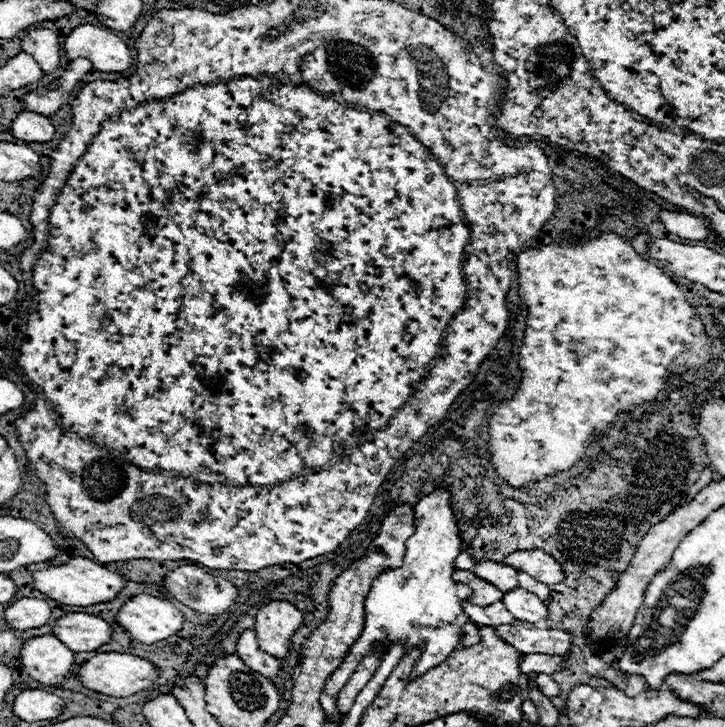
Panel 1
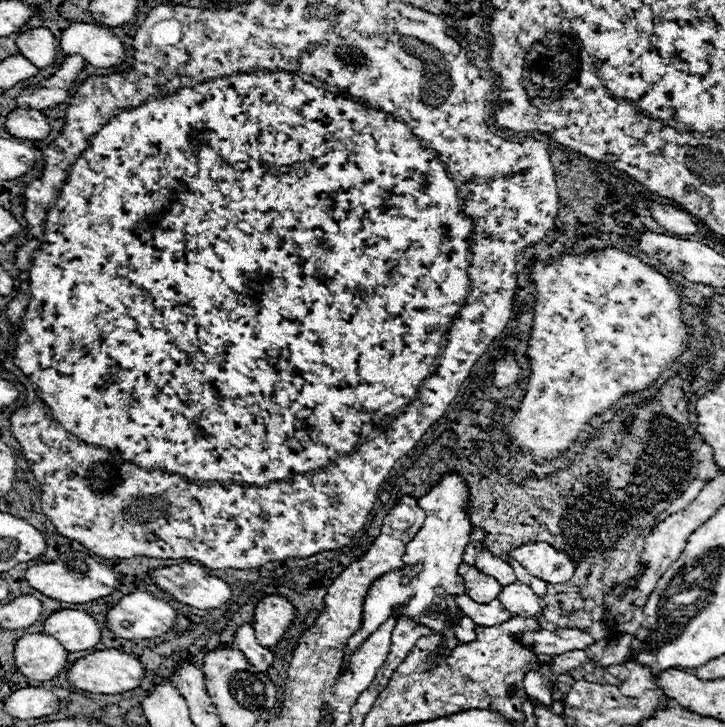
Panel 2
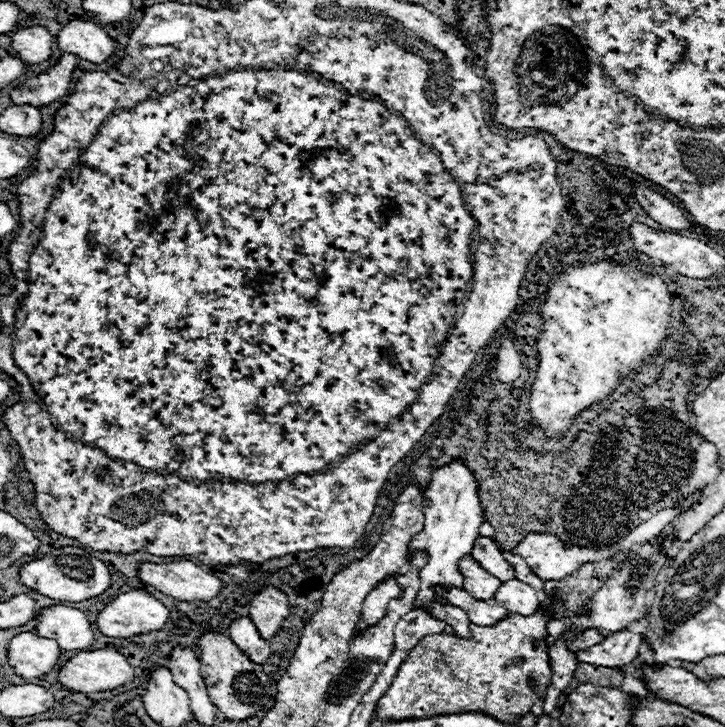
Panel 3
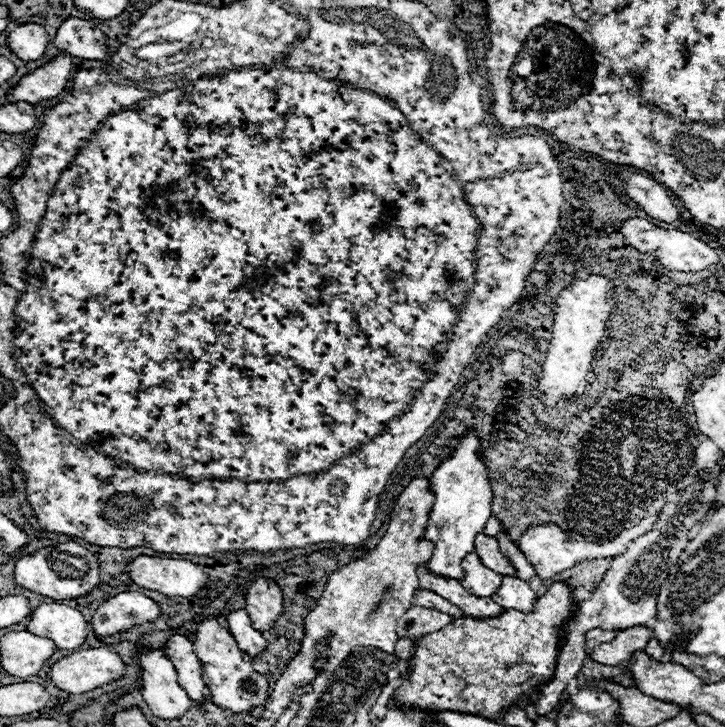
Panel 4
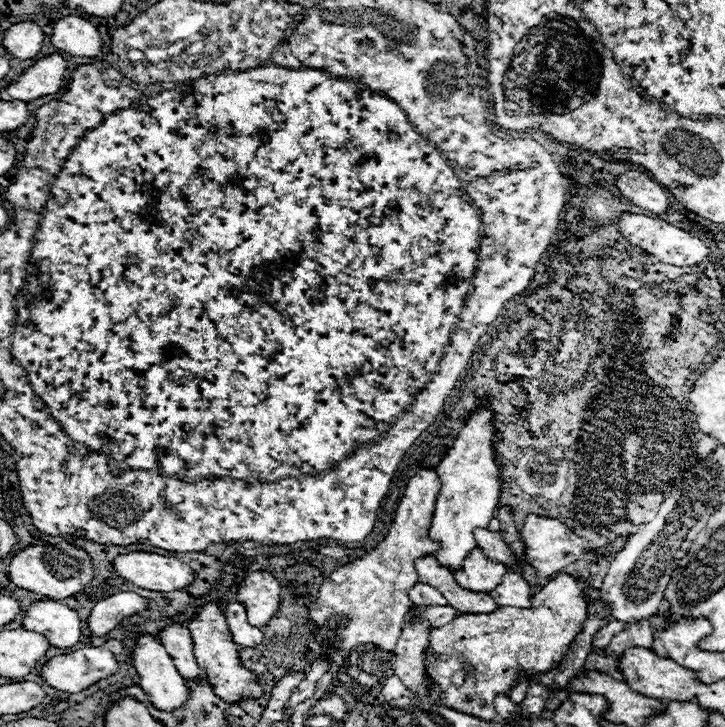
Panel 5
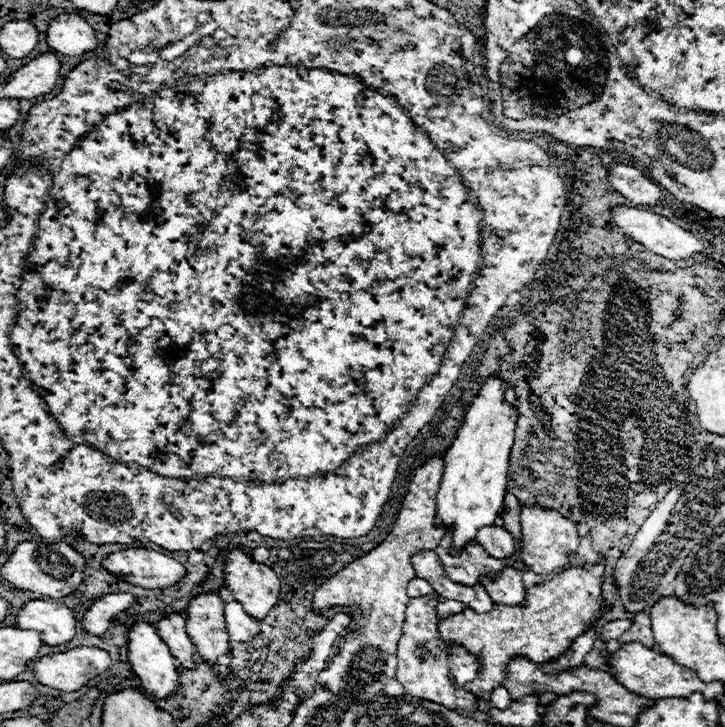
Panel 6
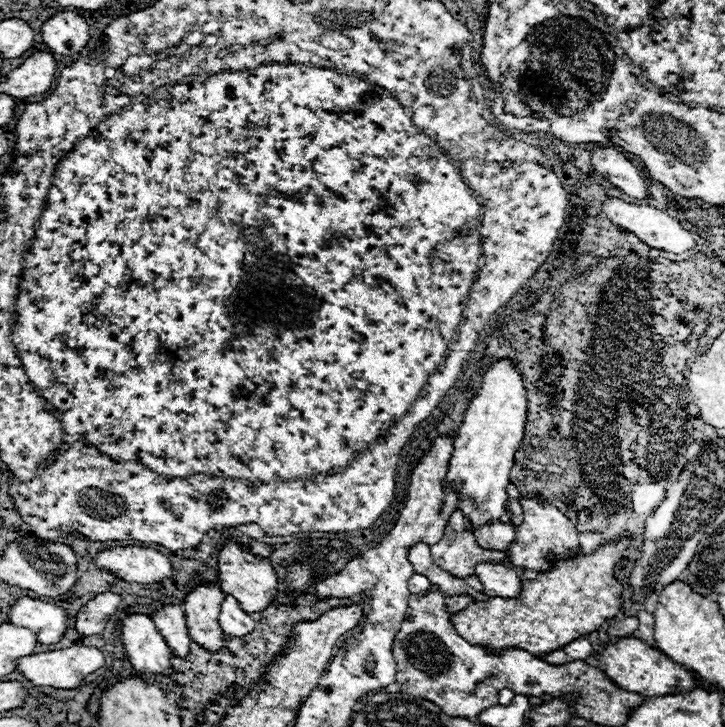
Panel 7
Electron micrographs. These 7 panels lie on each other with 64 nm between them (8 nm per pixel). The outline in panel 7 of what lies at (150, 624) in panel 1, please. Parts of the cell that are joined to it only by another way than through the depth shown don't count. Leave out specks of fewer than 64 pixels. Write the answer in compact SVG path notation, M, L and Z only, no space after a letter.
M104 592L98 594L96 598L92 598L76 616L76 632L84 634L84 636L94 636L94 634L102 634L106 628L106 622L112 614L116 614L118 606L122 602L122 596L112 594L112 592Z

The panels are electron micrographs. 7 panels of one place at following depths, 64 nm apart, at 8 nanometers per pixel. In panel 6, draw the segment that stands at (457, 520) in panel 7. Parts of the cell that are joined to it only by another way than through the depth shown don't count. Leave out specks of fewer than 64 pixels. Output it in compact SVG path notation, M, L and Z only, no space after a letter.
M450 534L444 536L444 540L440 542L440 546L434 550L438 552L444 570L448 570L448 576L464 586L474 586L474 584L482 584L480 576L482 574L500 574L506 568L506 560L496 560L492 558L486 550L480 548L480 544L472 542L472 546L468 546L468 550L464 550L464 554L452 558L448 554L448 546L450 546Z

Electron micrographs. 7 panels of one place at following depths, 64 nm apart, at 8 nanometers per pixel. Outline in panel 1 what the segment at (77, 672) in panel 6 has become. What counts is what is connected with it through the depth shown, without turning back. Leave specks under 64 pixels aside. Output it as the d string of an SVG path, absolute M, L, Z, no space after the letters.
M106 652L106 654L98 654L90 660L86 660L82 666L80 666L80 682L94 690L94 692L100 692L100 694L108 694L108 696L116 696L116 698L128 698L136 692L142 692L146 688L150 688L158 676L160 676L160 670L144 660L144 658L138 658L138 656L132 656L132 654L118 654L118 652Z

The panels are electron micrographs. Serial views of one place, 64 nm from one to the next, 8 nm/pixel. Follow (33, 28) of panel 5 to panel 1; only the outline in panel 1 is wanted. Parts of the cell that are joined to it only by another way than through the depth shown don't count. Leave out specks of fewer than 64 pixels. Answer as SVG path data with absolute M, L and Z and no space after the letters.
M32 30L22 40L22 50L36 58L40 68L50 74L60 66L60 42L52 30Z

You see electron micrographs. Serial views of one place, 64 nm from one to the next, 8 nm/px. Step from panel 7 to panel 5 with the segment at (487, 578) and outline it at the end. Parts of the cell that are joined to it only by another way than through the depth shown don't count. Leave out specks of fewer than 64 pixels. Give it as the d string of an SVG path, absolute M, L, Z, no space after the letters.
M506 572L500 586L496 586L496 590L492 590L490 596L498 606L530 608L532 604L532 590L518 572Z

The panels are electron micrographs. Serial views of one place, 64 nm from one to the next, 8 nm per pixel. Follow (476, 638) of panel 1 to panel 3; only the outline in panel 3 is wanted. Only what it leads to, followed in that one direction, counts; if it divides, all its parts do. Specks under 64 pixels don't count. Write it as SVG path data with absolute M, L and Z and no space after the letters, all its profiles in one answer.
M434 602L434 604L430 606L430 612L432 612L436 618L444 620L444 622L448 624L448 628L450 628L456 636L460 636L460 638L470 638L470 618L468 618L460 608L456 608L456 606L452 606L452 604L438 604L438 602Z

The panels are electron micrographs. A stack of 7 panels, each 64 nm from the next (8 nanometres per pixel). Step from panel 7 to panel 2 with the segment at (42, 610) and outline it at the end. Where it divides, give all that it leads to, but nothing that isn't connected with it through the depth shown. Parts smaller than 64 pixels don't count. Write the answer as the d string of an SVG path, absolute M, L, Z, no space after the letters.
M58 610L44 622L44 634L54 636L68 652L80 652L102 640L102 624L80 610Z

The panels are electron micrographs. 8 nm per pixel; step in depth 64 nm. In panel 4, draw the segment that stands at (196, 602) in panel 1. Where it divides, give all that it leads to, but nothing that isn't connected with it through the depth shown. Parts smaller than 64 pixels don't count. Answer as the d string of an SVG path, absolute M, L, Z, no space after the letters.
M140 556L128 564L128 574L130 578L148 590L156 590L166 596L182 596L182 598L192 598L196 596L198 590L208 588L208 576L200 570L200 566L188 562L188 560L172 560L172 558L150 558L150 556Z

